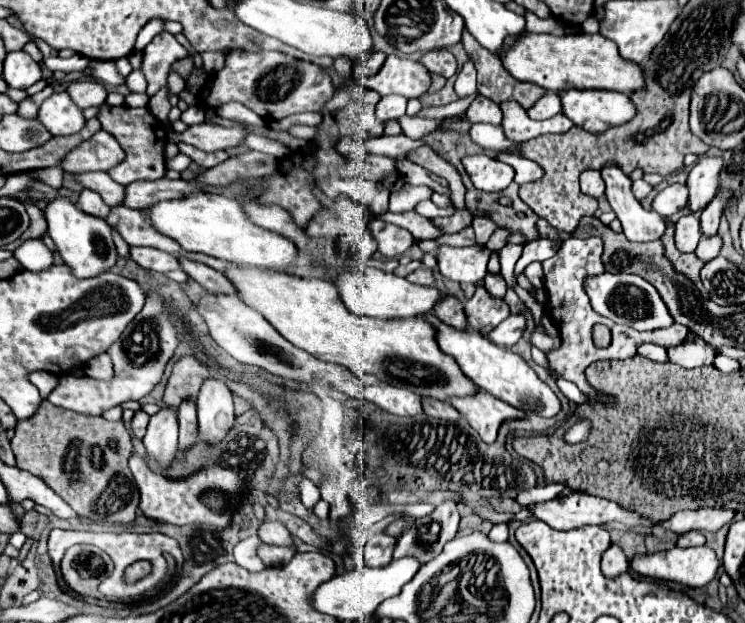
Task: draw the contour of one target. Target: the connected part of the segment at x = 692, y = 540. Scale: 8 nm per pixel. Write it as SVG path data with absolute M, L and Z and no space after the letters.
M688 531L678 537L678 547L694 547L694 545L704 545L704 543L706 543L706 537L700 531Z

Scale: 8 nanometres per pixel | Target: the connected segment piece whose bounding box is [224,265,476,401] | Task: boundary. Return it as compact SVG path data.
M230 265L224 275L236 287L240 299L256 309L284 339L322 361L342 365L358 377L378 375L380 381L440 401L476 391L476 385L468 381L458 363L450 355L442 355L434 339L434 327L424 317L358 317L340 303L330 281L296 277L278 269Z

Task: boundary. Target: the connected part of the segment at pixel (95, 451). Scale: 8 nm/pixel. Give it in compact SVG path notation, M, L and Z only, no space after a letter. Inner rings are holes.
M42 401L36 415L18 421L12 453L16 467L40 477L80 517L98 523L132 523L140 493L128 469L132 451L116 451L116 423L104 417L88 417Z

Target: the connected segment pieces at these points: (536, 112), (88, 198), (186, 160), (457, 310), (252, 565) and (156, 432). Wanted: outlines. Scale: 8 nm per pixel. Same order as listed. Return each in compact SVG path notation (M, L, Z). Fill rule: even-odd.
M546 93L546 97L536 101L536 105L532 105L526 113L530 119L550 119L550 117L562 113L562 105L560 105L556 93Z
M84 189L84 191L80 193L76 207L78 207L80 211L84 211L84 213L90 213L90 215L102 217L102 219L104 219L106 213L110 211L110 207L102 201L102 197L98 197L98 193L94 193L94 191L90 191L90 189Z
M178 153L176 157L172 157L172 159L168 159L168 167L170 169L174 169L174 171L184 171L188 165L190 165L190 157L188 155L184 155L184 153Z
M442 295L442 301L438 301L438 305L434 305L434 315L438 315L440 321L444 321L446 325L452 325L456 329L468 329L466 319L464 319L464 305L460 299L456 299L454 295Z
M252 535L252 537L246 537L244 541L240 541L236 547L234 547L234 559L240 567L248 569L248 571L264 571L266 565L262 563L262 559L256 555L256 547L260 545L260 537L258 535Z
M162 409L150 417L148 431L142 439L150 461L158 467L170 467L178 449L178 419L172 409Z

